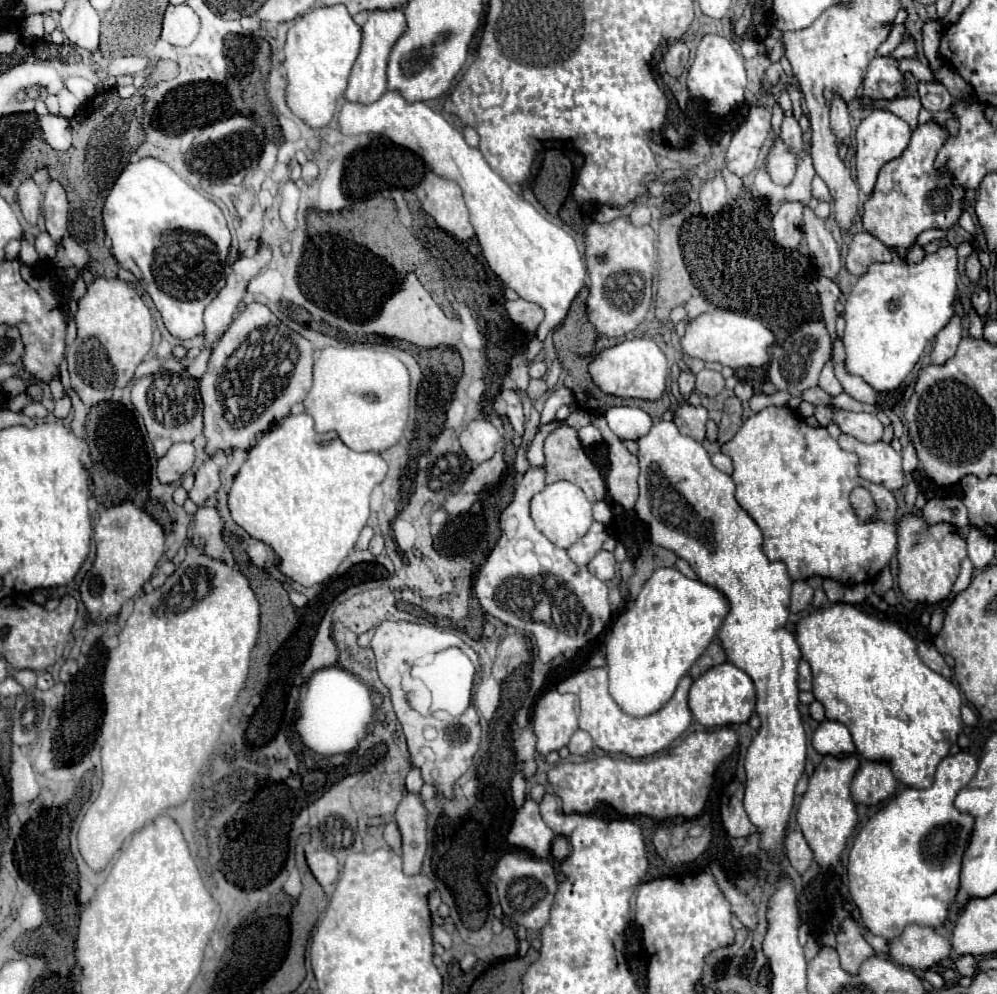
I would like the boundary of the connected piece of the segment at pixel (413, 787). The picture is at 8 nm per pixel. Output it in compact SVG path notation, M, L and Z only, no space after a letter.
M411 767L411 771L407 773L407 791L417 793L423 787L423 779L421 779L421 769L419 767Z

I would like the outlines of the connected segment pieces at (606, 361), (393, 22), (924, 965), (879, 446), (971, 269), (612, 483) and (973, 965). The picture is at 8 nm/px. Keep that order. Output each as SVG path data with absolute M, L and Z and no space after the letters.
M625 339L609 349L603 349L601 353L595 353L589 363L589 373L593 383L603 393L653 401L659 399L665 391L665 375L669 375L669 363L653 339Z
M401 9L393 11L371 11L367 23L363 25L363 41L359 57L353 65L353 71L349 75L349 87L345 91L345 99L351 103L375 103L385 91L387 91L387 57L393 47L393 43L399 39L399 35L405 31L405 15Z
M917 925L905 927L905 931L897 939L891 939L887 945L889 957L895 963L921 971L933 967L951 951L951 943L945 937L937 935L935 929Z
M851 435L839 437L839 447L859 457L859 475L871 483L879 483L889 491L905 485L901 455L887 443L861 443Z
M971 253L971 255L967 257L965 271L967 271L967 277L969 277L973 283L981 277L981 263L979 263L979 259L977 259L977 255L975 255L975 253Z
M591 415L591 425L597 427L603 433L603 439L609 443L609 461L611 461L609 473L607 473L609 495L625 509L633 509L637 503L637 495L639 495L637 457L623 447L617 435L613 435L603 415Z
M963 955L963 957L959 957L959 961L955 963L955 967L957 967L957 971L961 975L973 977L977 973L977 959L973 955Z

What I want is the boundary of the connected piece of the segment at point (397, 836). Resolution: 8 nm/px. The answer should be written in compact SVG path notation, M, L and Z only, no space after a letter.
M389 823L385 827L385 841L389 843L389 847L397 853L401 853L401 833L399 833L399 827L395 823Z

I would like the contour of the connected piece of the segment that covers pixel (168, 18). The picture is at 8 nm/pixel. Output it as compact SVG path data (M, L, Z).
M189 5L167 7L163 17L163 31L161 31L163 41L177 47L185 47L195 39L197 31L199 31L199 17Z

